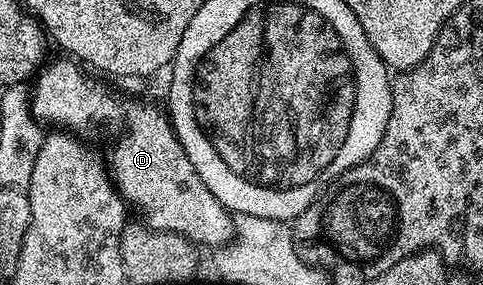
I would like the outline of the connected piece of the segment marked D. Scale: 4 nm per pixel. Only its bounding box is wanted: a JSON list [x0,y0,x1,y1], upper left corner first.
[29,60,235,247]

